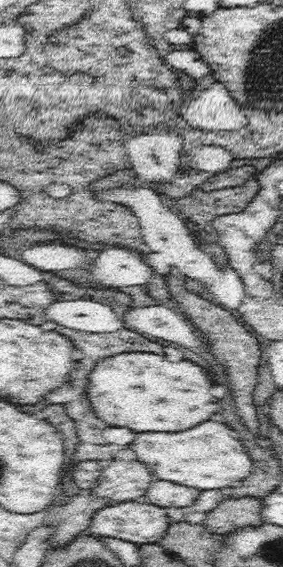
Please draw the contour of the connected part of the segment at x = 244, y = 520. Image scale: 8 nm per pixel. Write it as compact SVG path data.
M260 497L226 499L208 513L206 527L212 533L225 535L246 526L262 525L262 506L263 498Z

